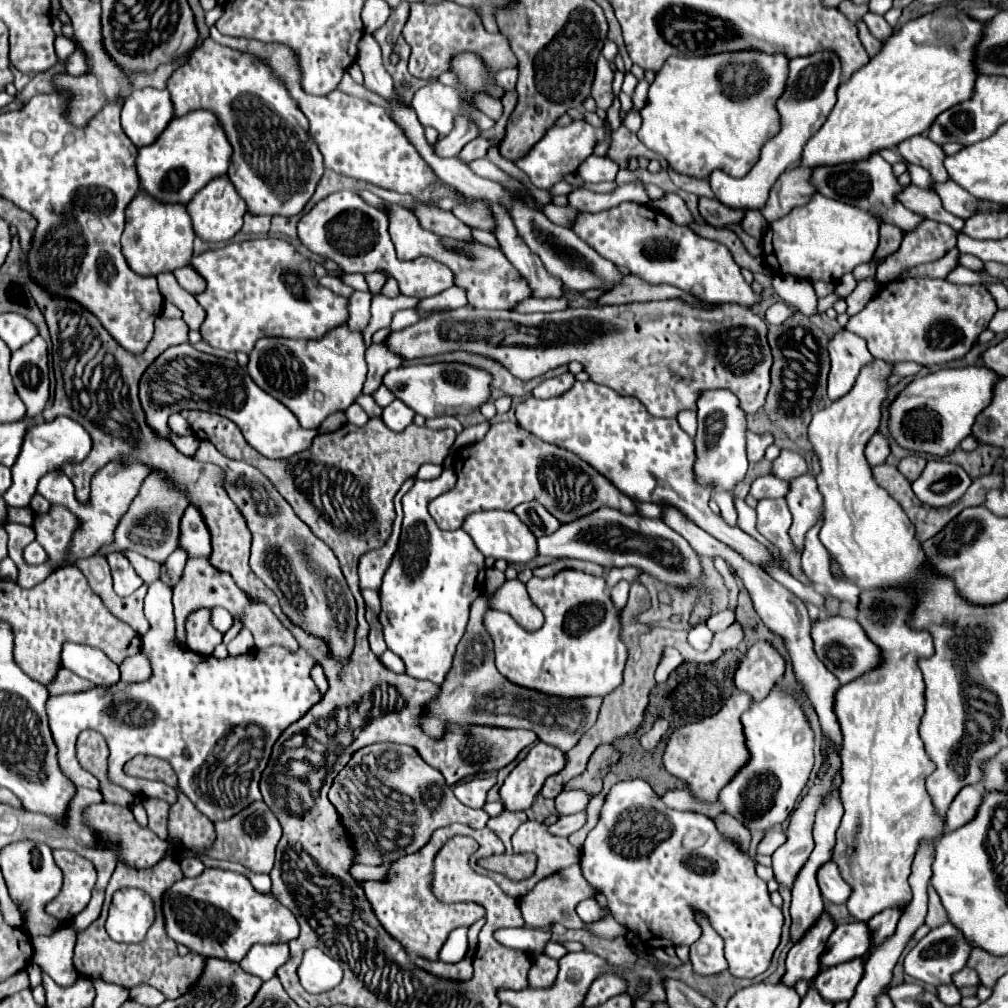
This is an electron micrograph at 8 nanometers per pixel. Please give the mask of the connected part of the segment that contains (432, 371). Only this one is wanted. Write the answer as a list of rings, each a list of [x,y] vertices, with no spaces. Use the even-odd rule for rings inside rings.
[[[430,363],[430,365],[408,365],[390,369],[384,375],[384,385],[402,399],[410,409],[422,417],[442,417],[450,407],[464,407],[474,411],[490,401],[492,395],[492,375],[484,369],[466,363]]]

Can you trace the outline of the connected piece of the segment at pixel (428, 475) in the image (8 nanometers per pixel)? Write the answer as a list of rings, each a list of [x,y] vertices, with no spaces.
[[[422,465],[422,469],[416,473],[416,479],[434,479],[442,473],[442,465]]]

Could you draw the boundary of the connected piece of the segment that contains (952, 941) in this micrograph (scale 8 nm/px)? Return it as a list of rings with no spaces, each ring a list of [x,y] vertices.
[[[944,923],[942,927],[932,929],[926,937],[922,937],[914,949],[906,955],[904,959],[904,973],[908,973],[910,977],[930,983],[934,987],[938,985],[952,985],[952,975],[962,971],[966,967],[966,961],[972,953],[972,945],[968,945],[968,941],[964,941],[964,937],[960,937],[960,929],[956,929],[956,925],[948,925]]]

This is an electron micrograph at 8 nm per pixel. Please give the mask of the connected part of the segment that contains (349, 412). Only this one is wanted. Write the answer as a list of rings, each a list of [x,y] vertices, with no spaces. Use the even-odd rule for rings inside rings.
[[[355,403],[348,407],[346,410],[346,416],[349,423],[355,424],[359,427],[364,426],[369,420],[366,412]]]

